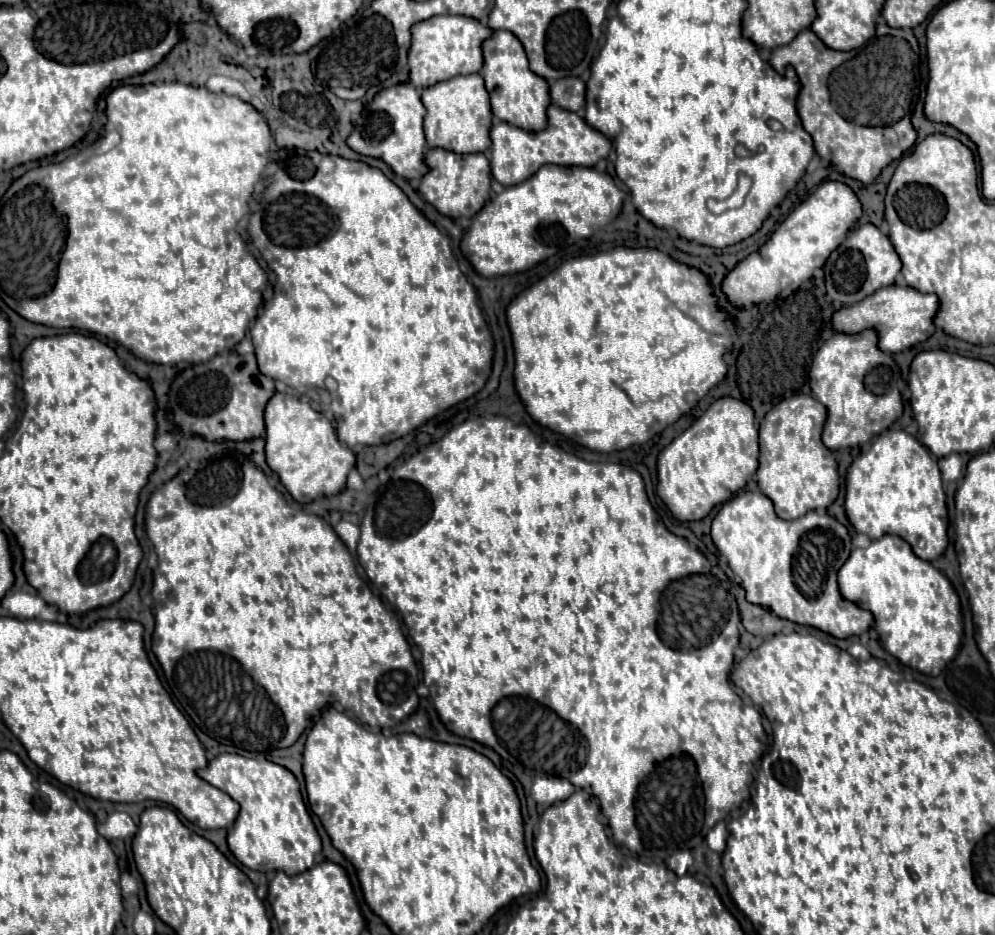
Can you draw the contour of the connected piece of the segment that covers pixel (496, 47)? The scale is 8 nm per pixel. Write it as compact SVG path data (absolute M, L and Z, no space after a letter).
M496 30L492 38L484 42L484 68L482 76L486 80L486 90L490 92L492 114L500 120L520 126L524 130L544 130L548 126L546 108L550 104L550 88L544 78L528 68L528 58L522 42L508 30Z

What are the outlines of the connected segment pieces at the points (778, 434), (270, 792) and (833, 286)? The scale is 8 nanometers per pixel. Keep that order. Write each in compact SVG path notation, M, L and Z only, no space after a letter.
M792 396L776 404L760 424L760 468L756 480L760 490L774 502L776 514L784 520L804 516L808 510L828 508L840 492L838 462L832 450L822 444L826 406L814 396Z
M220 754L210 760L198 776L230 794L240 804L240 814L228 832L232 854L252 870L282 870L300 874L314 866L314 856L322 850L322 840L308 814L296 776L266 758L244 758L240 754Z
M864 224L848 234L848 238L834 250L824 266L826 272L826 292L828 296L842 306L856 304L866 296L874 294L882 286L890 286L900 272L902 262L894 250L892 240L882 234L874 224Z

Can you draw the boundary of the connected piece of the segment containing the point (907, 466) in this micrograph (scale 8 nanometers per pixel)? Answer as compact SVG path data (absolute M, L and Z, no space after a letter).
M888 430L874 438L872 448L860 454L846 476L846 514L852 526L876 540L882 534L904 538L918 558L938 560L948 546L948 510L938 460L928 448L904 430Z

